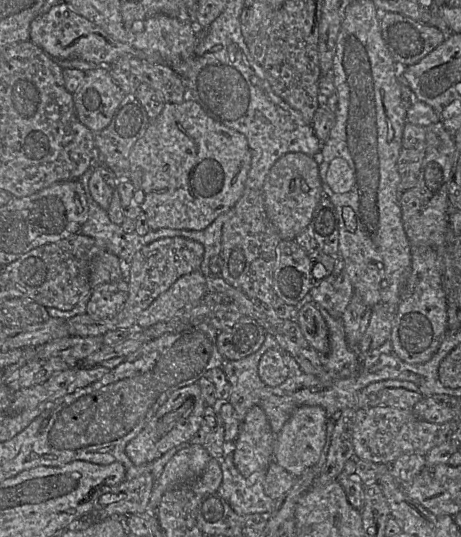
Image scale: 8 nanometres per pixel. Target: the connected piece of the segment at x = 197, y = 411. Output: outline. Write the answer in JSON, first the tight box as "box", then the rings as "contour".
{"box":[126,383,205,466],"contour":[[[197,383],[175,390],[142,431],[126,445],[126,455],[134,465],[141,466],[161,457],[173,447],[187,443],[203,423],[205,406]]]}

